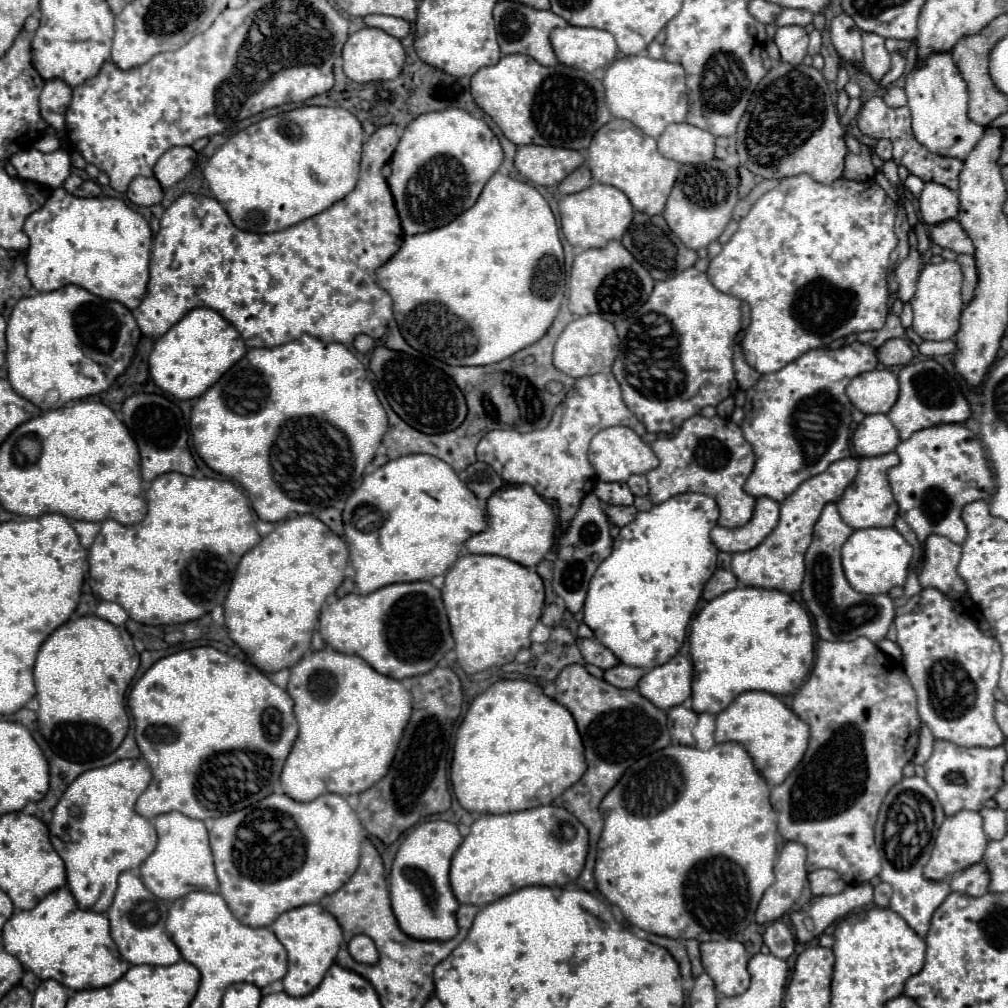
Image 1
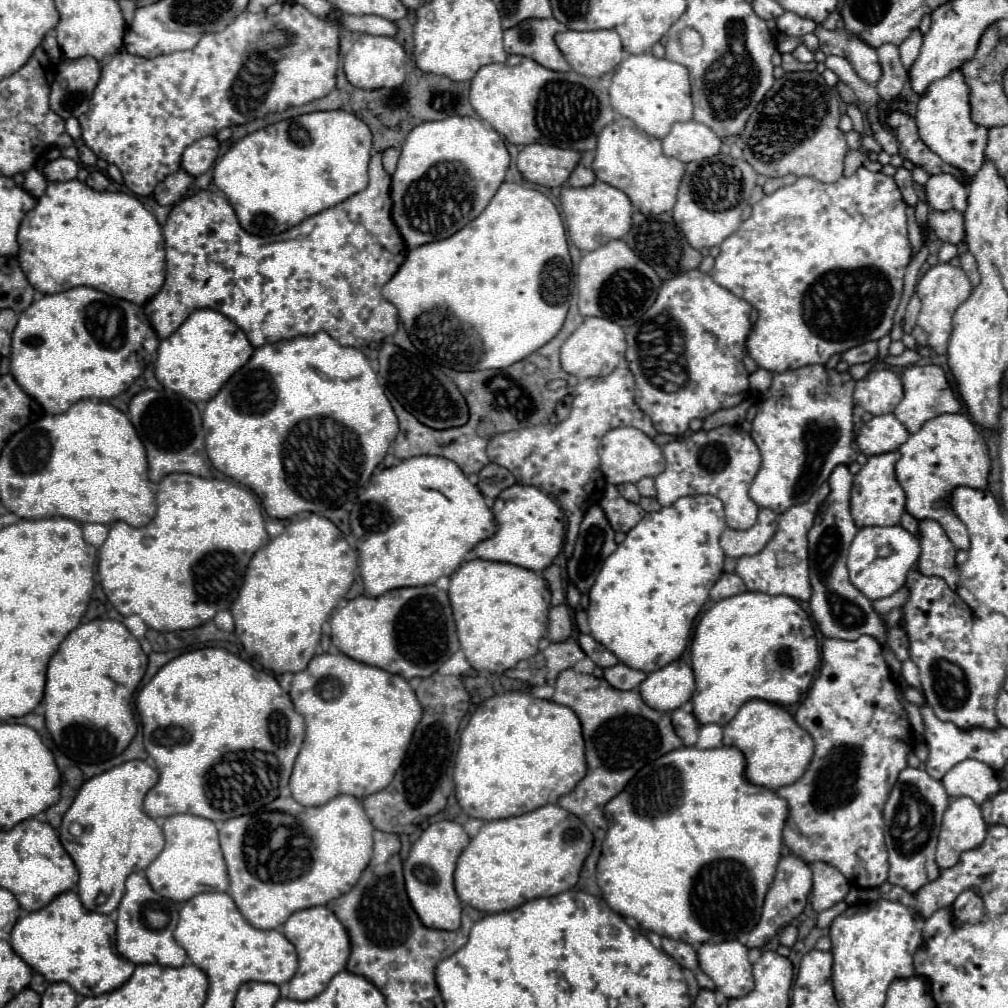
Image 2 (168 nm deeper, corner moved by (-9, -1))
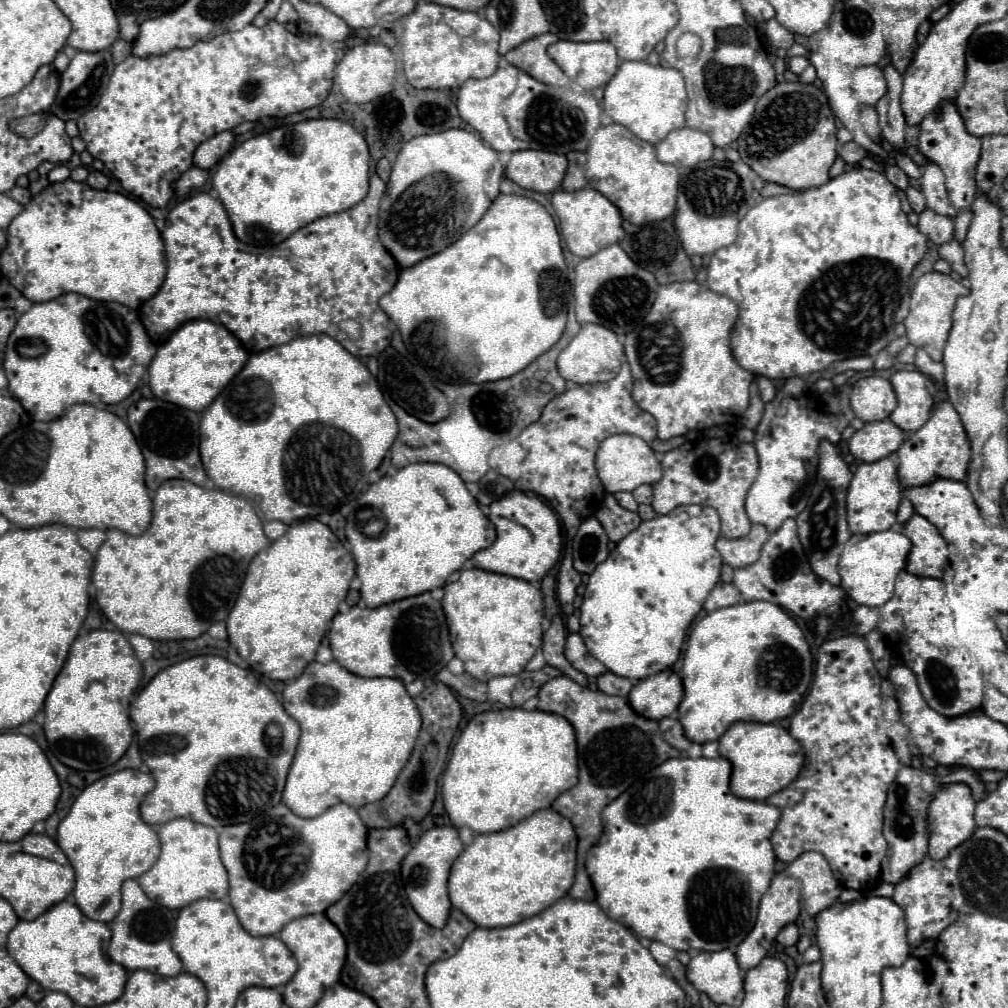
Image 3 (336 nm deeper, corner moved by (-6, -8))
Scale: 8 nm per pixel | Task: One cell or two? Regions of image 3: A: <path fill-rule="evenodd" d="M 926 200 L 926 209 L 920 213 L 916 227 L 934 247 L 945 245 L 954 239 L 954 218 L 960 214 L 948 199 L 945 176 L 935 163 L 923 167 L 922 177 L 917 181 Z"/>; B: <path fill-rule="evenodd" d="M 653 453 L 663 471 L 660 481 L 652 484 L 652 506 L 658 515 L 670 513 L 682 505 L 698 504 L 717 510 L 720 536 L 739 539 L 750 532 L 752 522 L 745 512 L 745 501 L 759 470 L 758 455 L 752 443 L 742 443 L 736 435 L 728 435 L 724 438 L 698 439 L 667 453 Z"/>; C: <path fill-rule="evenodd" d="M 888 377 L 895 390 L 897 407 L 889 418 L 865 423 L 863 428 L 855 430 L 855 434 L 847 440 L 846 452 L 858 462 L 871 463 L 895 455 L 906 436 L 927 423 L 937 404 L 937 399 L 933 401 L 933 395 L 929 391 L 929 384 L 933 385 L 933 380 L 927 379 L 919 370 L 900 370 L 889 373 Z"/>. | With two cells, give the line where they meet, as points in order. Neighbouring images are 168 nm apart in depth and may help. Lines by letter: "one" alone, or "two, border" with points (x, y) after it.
A: two, border (926, 208), (940, 214), (953, 218)
B: one
C: two, border (887, 418), (897, 426), (907, 434)

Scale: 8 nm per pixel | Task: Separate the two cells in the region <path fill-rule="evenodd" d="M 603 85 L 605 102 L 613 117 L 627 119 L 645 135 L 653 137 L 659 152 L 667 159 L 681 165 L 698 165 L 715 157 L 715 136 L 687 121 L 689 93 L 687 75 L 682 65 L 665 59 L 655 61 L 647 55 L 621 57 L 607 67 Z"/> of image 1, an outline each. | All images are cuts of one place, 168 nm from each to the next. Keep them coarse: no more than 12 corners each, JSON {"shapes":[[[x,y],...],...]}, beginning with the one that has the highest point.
{"shapes":[[[647,55],[607,67],[613,117],[649,137],[689,123],[682,65]],[[689,123],[653,137],[661,155],[681,165],[715,157],[715,136]]]}

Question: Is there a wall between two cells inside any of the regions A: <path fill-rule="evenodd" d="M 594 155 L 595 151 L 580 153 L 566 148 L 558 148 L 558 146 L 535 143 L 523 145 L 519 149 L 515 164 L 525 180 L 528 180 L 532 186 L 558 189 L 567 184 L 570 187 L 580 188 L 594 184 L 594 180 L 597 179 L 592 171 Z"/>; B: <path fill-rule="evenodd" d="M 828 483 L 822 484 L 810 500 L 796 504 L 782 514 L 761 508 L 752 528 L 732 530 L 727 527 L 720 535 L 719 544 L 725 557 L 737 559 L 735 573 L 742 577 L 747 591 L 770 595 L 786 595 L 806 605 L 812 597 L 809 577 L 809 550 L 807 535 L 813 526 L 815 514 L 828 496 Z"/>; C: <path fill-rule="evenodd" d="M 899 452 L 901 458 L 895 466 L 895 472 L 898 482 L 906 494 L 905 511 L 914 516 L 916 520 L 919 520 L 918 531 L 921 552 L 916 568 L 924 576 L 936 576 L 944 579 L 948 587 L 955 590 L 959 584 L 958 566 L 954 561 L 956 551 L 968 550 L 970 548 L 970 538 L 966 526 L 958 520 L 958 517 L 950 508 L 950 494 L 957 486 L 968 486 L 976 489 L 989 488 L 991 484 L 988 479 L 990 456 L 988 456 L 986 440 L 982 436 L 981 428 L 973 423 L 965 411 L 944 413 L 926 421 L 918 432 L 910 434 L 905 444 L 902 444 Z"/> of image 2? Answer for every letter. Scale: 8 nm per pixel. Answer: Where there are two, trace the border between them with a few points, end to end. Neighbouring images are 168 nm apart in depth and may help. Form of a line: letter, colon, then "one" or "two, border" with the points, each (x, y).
A: two, border (581, 153), (579, 160), (567, 177), (566, 183)
B: two, border (778, 514), (775, 531), (763, 548), (752, 555), (741, 555), (737, 559)
C: two, border (919, 520), (935, 519), (957, 549)

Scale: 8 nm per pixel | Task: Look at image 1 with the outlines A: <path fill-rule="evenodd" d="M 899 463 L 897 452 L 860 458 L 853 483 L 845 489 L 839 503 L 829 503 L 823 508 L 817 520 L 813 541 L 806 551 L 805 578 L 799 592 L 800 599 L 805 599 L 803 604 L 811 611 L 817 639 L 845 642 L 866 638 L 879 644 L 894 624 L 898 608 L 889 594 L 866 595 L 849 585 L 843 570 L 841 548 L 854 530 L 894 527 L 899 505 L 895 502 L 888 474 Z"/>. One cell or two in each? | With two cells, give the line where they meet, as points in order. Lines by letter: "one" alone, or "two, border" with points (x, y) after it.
A: two, border (836, 504), (838, 514), (854, 529)

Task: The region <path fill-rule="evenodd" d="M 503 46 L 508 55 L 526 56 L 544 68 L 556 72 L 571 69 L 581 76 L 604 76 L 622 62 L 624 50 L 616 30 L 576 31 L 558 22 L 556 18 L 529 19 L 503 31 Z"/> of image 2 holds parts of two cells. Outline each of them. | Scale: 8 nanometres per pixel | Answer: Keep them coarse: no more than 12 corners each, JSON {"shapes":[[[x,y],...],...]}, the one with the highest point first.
{"shapes":[[[529,19],[503,31],[508,55],[571,71],[554,38],[567,26]],[[616,30],[554,38],[571,69],[604,76],[622,62]]]}

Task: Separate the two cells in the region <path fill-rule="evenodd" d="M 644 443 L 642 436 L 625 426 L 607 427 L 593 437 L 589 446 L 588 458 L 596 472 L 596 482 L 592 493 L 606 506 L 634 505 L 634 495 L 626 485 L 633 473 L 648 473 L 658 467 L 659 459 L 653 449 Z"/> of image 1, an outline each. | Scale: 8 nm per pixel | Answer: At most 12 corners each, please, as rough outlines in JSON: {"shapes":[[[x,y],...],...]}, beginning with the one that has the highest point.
{"shapes":[[[630,427],[599,431],[588,454],[596,478],[626,483],[659,459]],[[596,480],[592,493],[606,506],[634,505],[626,483]]]}

